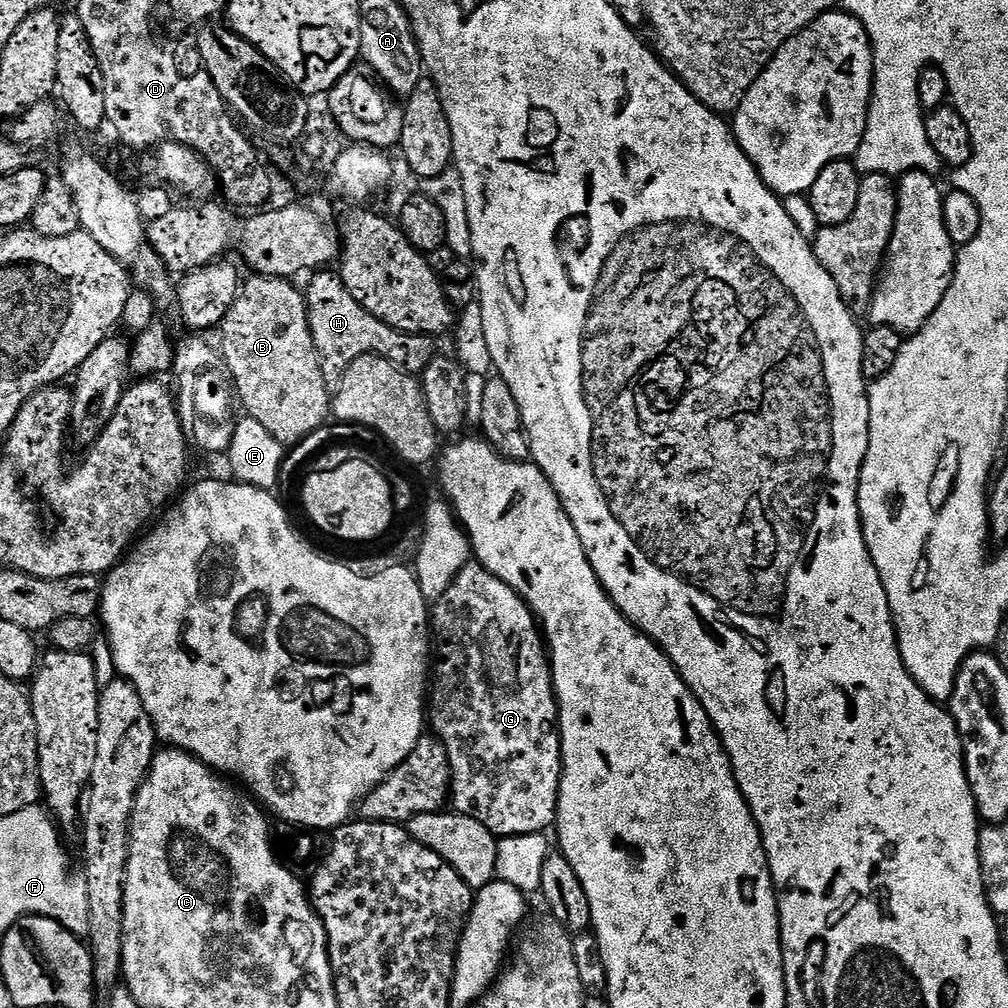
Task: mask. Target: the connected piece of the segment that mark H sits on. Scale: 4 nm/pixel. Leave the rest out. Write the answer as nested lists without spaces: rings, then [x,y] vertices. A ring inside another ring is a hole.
[[[320,270],[311,277],[306,287],[306,303],[308,306],[308,325],[314,340],[316,353],[320,356],[320,366],[325,380],[339,381],[344,369],[349,368],[360,356],[381,356],[391,364],[401,365],[405,372],[422,374],[426,366],[438,355],[437,341],[431,336],[399,332],[386,322],[374,318],[346,290],[339,275],[332,270]]]

